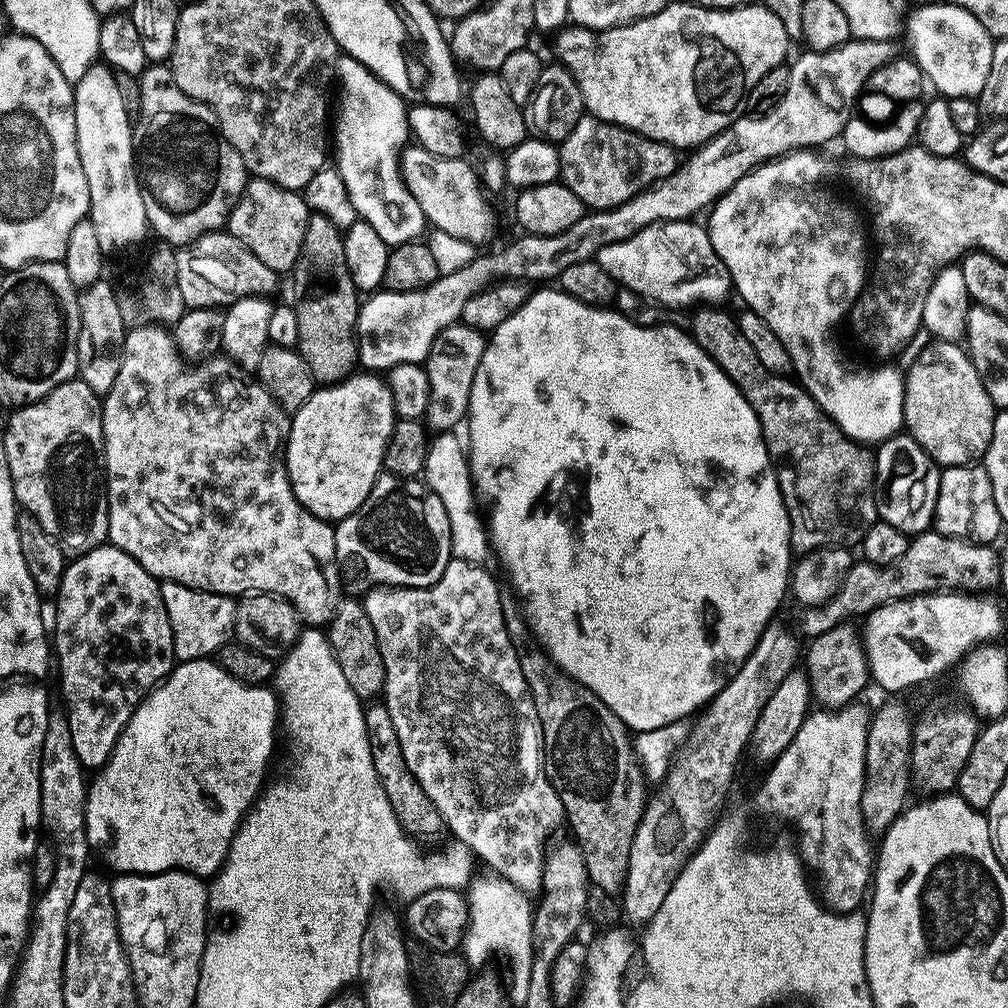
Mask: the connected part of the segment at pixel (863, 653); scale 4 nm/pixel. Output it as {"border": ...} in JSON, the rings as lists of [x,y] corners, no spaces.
{"border":[[[845,622],[834,626],[834,630],[826,630],[826,634],[811,637],[809,646],[806,648],[806,660],[808,656],[808,681],[812,686],[812,694],[817,705],[826,708],[841,708],[843,704],[851,704],[857,699],[856,696],[867,684],[870,684],[870,671],[867,650],[864,648],[864,637],[861,629],[855,628],[855,623]]]}

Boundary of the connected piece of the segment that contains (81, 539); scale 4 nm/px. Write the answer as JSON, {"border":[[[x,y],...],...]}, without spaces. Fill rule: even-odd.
{"border":[[[73,378],[62,382],[62,386],[50,390],[50,394],[46,394],[46,398],[42,398],[33,404],[27,404],[25,408],[15,409],[11,415],[8,425],[4,428],[2,447],[6,450],[6,462],[10,470],[17,505],[23,511],[34,514],[34,518],[38,518],[38,522],[42,522],[42,530],[46,530],[46,534],[54,537],[60,543],[61,548],[69,553],[79,554],[100,547],[108,540],[108,481],[104,471],[104,431],[102,430],[101,397],[94,390],[90,390],[90,386],[84,380]]]}

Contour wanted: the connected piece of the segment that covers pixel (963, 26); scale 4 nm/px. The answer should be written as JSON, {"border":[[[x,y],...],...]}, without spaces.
{"border":[[[955,2],[924,4],[909,14],[908,25],[903,25],[902,32],[908,35],[908,44],[912,47],[911,59],[923,70],[925,81],[940,91],[937,93],[941,97],[979,97],[990,75],[994,38],[986,26],[982,26],[982,22],[970,14],[970,10],[962,10],[962,6]]]}

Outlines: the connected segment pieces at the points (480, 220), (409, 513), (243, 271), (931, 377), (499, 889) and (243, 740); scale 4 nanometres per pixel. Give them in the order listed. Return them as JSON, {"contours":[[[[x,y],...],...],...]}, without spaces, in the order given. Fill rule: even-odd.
{"contours":[[[[408,146],[400,152],[400,177],[406,190],[414,194],[418,206],[422,206],[425,221],[432,228],[446,230],[446,234],[454,234],[454,238],[480,246],[492,232],[492,214],[480,198],[482,186],[477,171],[475,174],[466,161],[464,158],[438,158],[425,148]]],[[[381,474],[374,482],[374,486],[370,490],[370,494],[366,498],[366,502],[362,502],[362,506],[358,506],[358,510],[354,510],[354,514],[350,514],[345,520],[339,521],[335,525],[336,530],[336,563],[339,571],[348,580],[356,579],[358,583],[372,586],[391,586],[394,588],[425,588],[434,582],[438,582],[438,578],[442,578],[442,574],[446,570],[448,563],[454,559],[452,554],[452,543],[450,542],[450,518],[446,518],[446,506],[442,506],[442,498],[438,498],[438,494],[434,494],[428,488],[428,485],[416,478],[401,478],[391,474]]],[[[226,230],[219,232],[207,232],[196,240],[175,249],[176,253],[176,281],[178,290],[182,290],[182,298],[188,308],[224,308],[236,300],[247,296],[261,296],[268,294],[276,286],[278,274],[258,254],[251,252],[238,238],[234,238]]],[[[937,339],[931,343],[913,358],[908,372],[906,368],[903,427],[938,466],[953,468],[983,461],[998,409],[990,402],[978,370],[959,343]]],[[[487,874],[488,876],[480,876],[466,891],[466,927],[464,929],[464,938],[462,941],[462,955],[469,965],[476,966],[476,964],[484,964],[491,956],[501,956],[502,959],[508,963],[508,990],[506,986],[506,996],[509,1001],[512,1000],[516,1006],[522,1006],[526,1002],[526,990],[530,987],[530,962],[532,961],[532,914],[534,911],[533,901],[530,899],[529,893],[524,892],[518,886],[504,879],[504,877],[497,874]]],[[[212,658],[177,663],[165,680],[160,681],[159,685],[153,688],[144,697],[144,701],[137,706],[130,722],[122,730],[122,734],[114,746],[112,757],[104,763],[103,768],[93,775],[96,776],[93,780],[91,777],[86,802],[86,834],[89,849],[96,851],[97,848],[101,858],[113,868],[113,873],[116,874],[179,870],[201,878],[215,876],[228,858],[232,839],[236,837],[240,824],[265,787],[264,775],[268,772],[268,763],[272,760],[272,747],[276,744],[276,724],[278,728],[278,696],[271,687],[243,684]]]]}

